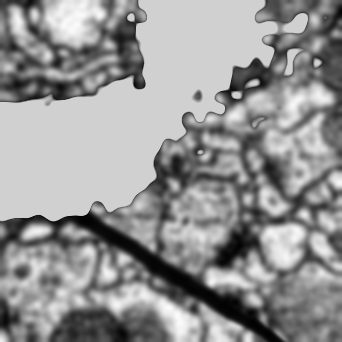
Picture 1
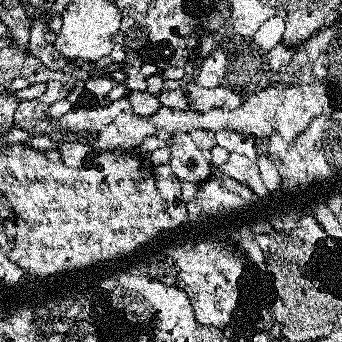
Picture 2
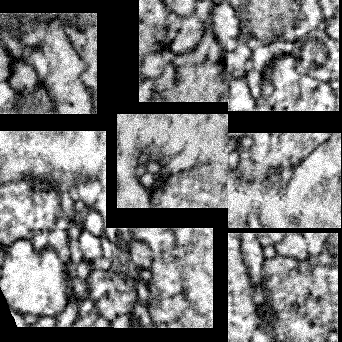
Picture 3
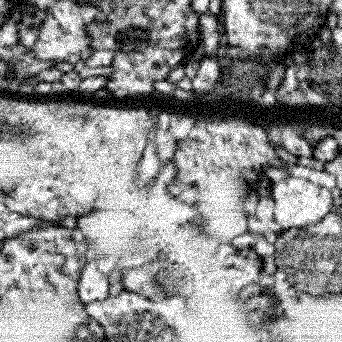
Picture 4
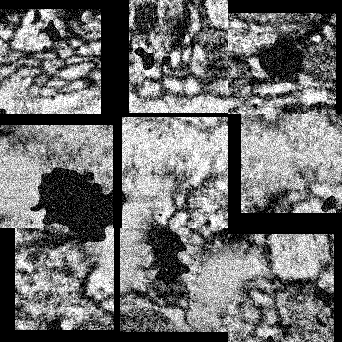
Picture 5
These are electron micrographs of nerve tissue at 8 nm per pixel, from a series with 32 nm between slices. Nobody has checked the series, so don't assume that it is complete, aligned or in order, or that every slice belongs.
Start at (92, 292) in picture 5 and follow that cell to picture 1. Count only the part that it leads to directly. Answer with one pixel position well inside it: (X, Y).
(108, 276)

